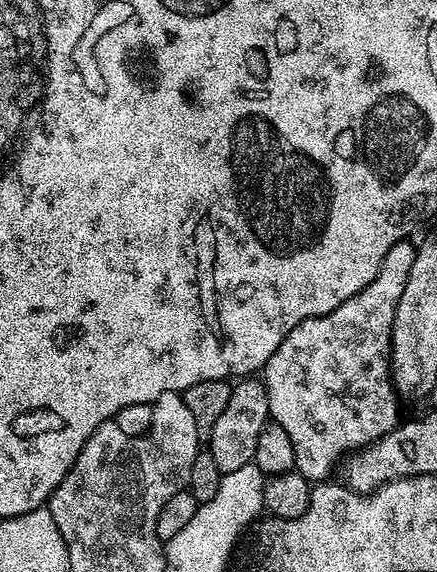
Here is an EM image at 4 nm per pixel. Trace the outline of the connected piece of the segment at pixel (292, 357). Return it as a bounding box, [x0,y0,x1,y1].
[263,241,414,479]

